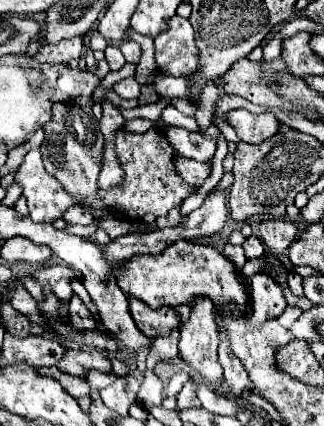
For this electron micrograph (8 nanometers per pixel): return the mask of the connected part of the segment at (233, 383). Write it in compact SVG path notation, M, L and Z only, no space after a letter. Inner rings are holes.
M218 320L218 332L220 332L220 364L224 368L224 380L228 390L240 398L242 390L252 390L252 382L248 380L248 372L244 368L244 364L234 356L232 348L230 348L230 340L228 340L228 326L222 324L222 320Z

